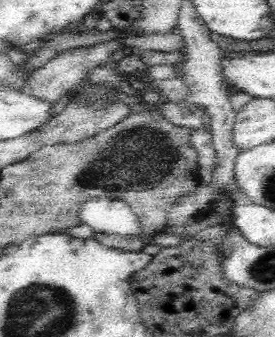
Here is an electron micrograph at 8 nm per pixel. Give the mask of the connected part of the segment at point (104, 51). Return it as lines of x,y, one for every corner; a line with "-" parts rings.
111,40
95,46
85,46
81,48
68,49
58,53
53,60
50,60
37,70
26,76
26,81
21,88
21,92
38,98
41,102
55,104
65,92
75,88
83,78
87,78
90,70
101,68
103,65
110,65
121,54
122,44
120,40

